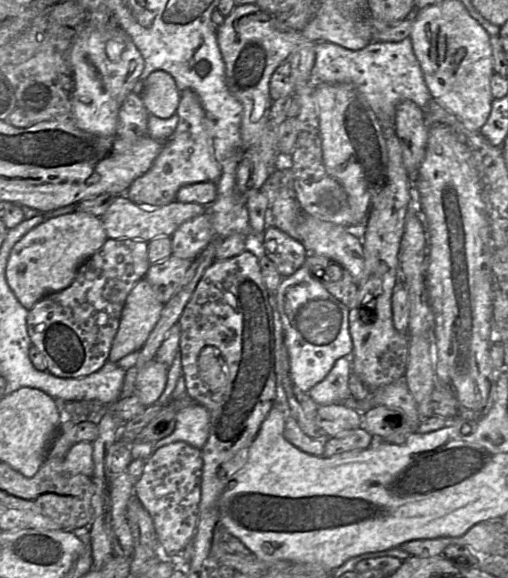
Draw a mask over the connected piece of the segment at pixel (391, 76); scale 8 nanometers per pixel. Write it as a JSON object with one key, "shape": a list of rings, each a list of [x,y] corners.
{"shape":[[[410,37],[400,42],[371,42],[361,50],[353,51],[330,42],[320,42],[315,46],[315,63],[310,80],[313,83],[345,83],[352,85],[366,100],[383,127],[395,127],[396,107],[405,100],[417,104],[425,113],[433,99],[424,80]]]}

